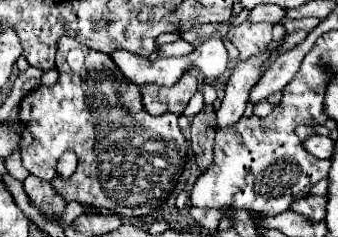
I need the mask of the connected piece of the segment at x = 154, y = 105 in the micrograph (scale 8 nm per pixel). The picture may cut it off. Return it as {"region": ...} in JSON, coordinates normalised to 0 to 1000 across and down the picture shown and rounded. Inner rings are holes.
{"region":[[[556,300],[550,316],[509,367],[473,367],[473,359],[420,359],[420,435],[426,460],[444,485],[479,485],[479,477],[521,477],[533,485],[562,426],[562,409],[580,392],[580,325],[568,325]]]}

